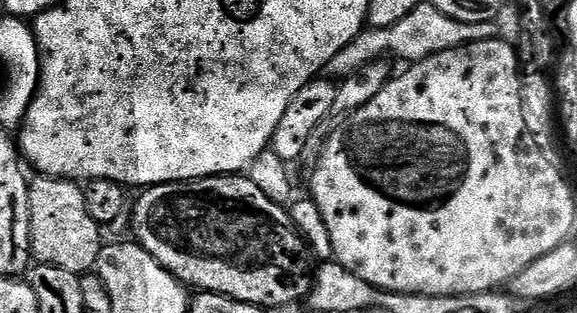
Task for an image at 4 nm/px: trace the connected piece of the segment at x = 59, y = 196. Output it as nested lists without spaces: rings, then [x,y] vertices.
[[[37,175],[35,179],[28,186],[33,261],[36,264],[58,266],[58,270],[70,270],[77,274],[91,273],[102,247],[102,228],[94,222],[94,218],[90,218],[86,210],[83,187],[75,180],[53,176]]]

